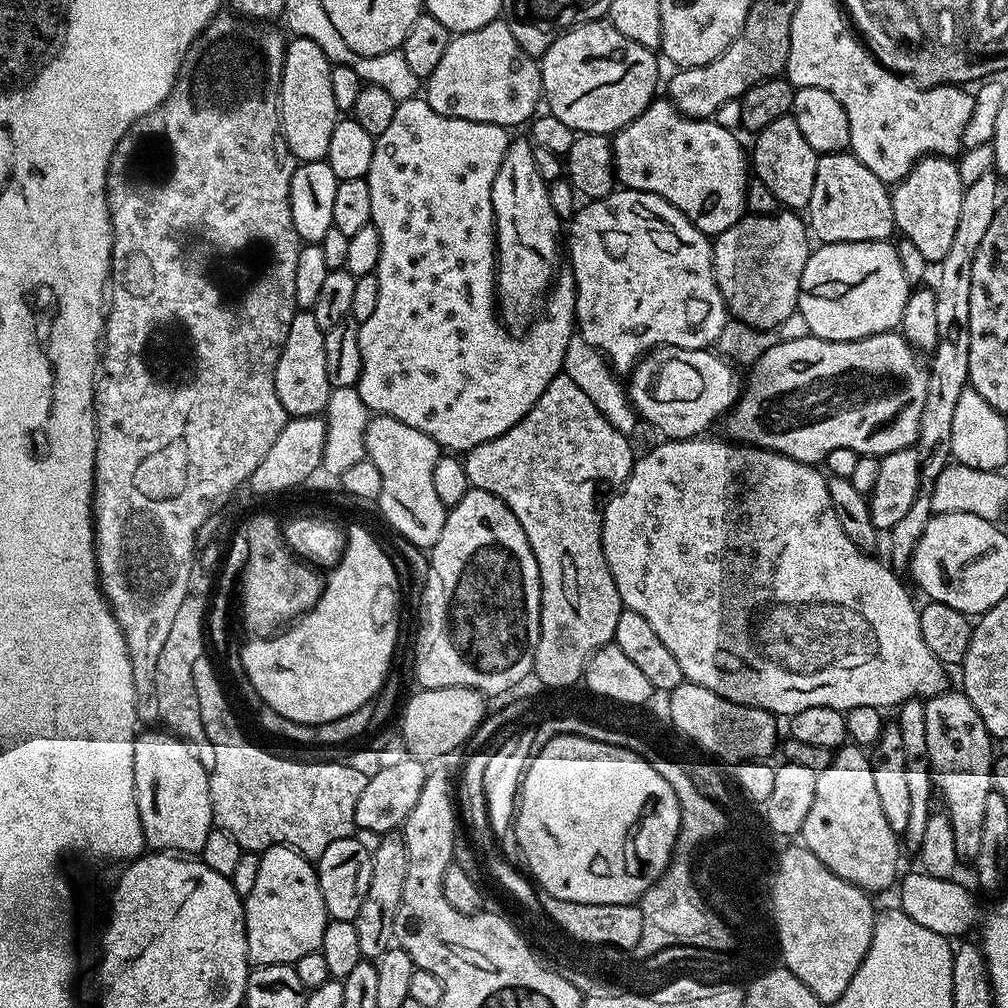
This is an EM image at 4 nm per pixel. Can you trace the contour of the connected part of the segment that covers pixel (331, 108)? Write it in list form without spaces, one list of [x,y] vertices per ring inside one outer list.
[[[298,36],[287,41],[280,75],[280,135],[288,143],[288,151],[297,161],[322,160],[330,150],[330,134],[334,134],[334,126],[338,119],[334,93],[330,87],[333,67],[332,61],[326,58],[326,54],[322,54],[321,48],[315,42],[310,42],[310,38]]]

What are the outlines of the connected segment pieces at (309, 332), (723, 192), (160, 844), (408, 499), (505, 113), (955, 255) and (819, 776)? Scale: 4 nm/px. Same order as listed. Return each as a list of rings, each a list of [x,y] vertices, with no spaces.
[[[311,310],[297,311],[296,317],[290,322],[286,342],[280,351],[280,357],[276,363],[276,393],[282,402],[285,413],[289,417],[315,416],[323,413],[327,406],[327,400],[333,390],[332,383],[328,381],[328,367],[326,366],[326,342],[324,341],[325,329],[318,326]]]
[[[657,98],[653,100],[650,106],[646,106],[646,110],[642,110],[642,114],[638,114],[638,118],[634,118],[634,122],[627,124],[625,128],[620,129],[611,137],[612,141],[612,157],[614,158],[614,166],[616,167],[616,179],[624,188],[633,188],[639,192],[649,192],[650,194],[658,194],[666,202],[670,202],[676,209],[687,218],[692,225],[705,236],[715,238],[720,233],[730,230],[730,226],[734,226],[745,215],[746,209],[744,199],[746,198],[746,190],[748,189],[748,181],[750,179],[750,160],[746,155],[746,148],[736,141],[737,133],[731,128],[723,128],[718,126],[715,119],[693,120],[691,116],[684,116],[679,110],[672,105],[671,100],[667,98]]]
[[[167,730],[159,731],[141,731],[134,742],[134,790],[145,845],[173,854],[203,853],[206,834],[214,827],[209,769],[198,762],[191,744]]]
[[[375,415],[371,417],[365,432],[365,450],[367,459],[381,471],[383,486],[376,506],[380,508],[387,522],[394,528],[393,531],[405,536],[414,546],[421,550],[430,550],[438,542],[438,534],[442,534],[442,527],[448,517],[448,511],[436,493],[433,480],[435,464],[441,457],[442,449],[429,435],[417,428],[406,426],[392,416]]]
[[[500,18],[491,20],[478,30],[453,35],[450,46],[446,46],[445,56],[439,60],[434,74],[427,78],[426,92],[427,88],[427,102],[438,114],[505,126],[527,125],[537,115],[536,103],[542,100],[539,63],[524,53],[522,46],[518,46],[518,38],[510,34],[510,26]]]
[[[993,172],[982,174],[977,181],[965,187],[962,198],[962,218],[958,226],[958,234],[954,234],[954,242],[950,245],[950,254],[946,258],[938,261],[940,273],[936,276],[934,283],[934,311],[938,322],[938,342],[930,353],[930,369],[928,371],[928,386],[926,388],[926,402],[922,404],[922,418],[918,422],[918,438],[914,445],[920,457],[920,481],[914,502],[910,505],[910,510],[906,510],[905,516],[899,522],[894,522],[892,528],[887,529],[888,536],[888,556],[891,567],[896,570],[907,569],[912,562],[912,555],[918,546],[918,538],[922,538],[922,530],[926,530],[926,522],[934,514],[930,506],[930,494],[934,494],[934,482],[938,474],[952,460],[952,447],[950,446],[950,433],[954,427],[954,406],[958,404],[958,394],[969,385],[968,367],[970,366],[970,285],[974,274],[974,254],[978,254],[978,246],[982,238],[986,238],[986,232],[990,228],[994,214],[1000,209],[1001,197],[998,190],[999,177]]]
[[[844,746],[833,755],[832,761],[828,769],[824,769],[816,774],[816,785],[814,786],[814,803],[810,805],[810,814],[806,814],[806,822],[802,826],[799,835],[802,837],[803,847],[811,850],[818,858],[818,862],[822,862],[834,874],[838,874],[838,878],[842,878],[846,882],[850,882],[854,886],[858,886],[864,892],[869,894],[877,894],[876,892],[884,892],[888,887],[895,885],[898,880],[896,871],[900,868],[900,852],[902,853],[902,844],[898,839],[898,833],[890,830],[890,822],[886,822],[886,814],[882,814],[882,806],[878,802],[878,790],[874,786],[874,774],[872,773],[872,761],[869,753],[859,746]]]

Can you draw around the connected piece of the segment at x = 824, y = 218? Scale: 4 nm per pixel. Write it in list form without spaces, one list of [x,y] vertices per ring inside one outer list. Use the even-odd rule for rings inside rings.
[[[851,151],[826,152],[817,159],[814,191],[806,209],[806,223],[813,237],[826,244],[893,239],[896,232],[892,194]]]

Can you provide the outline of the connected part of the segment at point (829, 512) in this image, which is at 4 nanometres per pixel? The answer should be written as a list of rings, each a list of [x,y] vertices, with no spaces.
[[[701,434],[691,440],[665,439],[660,442],[664,444],[650,449],[641,460],[639,457],[633,463],[628,481],[607,497],[602,508],[604,520],[600,523],[601,546],[623,607],[642,614],[642,618],[650,622],[650,627],[657,632],[658,638],[662,638],[670,654],[674,654],[678,666],[682,666],[685,681],[736,704],[761,708],[780,718],[791,718],[798,714],[798,710],[807,710],[809,706],[830,706],[841,710],[874,706],[889,710],[905,700],[939,696],[945,691],[949,687],[944,677],[946,668],[938,658],[934,658],[934,654],[930,654],[930,646],[926,646],[926,638],[922,638],[918,604],[912,601],[911,594],[896,577],[899,575],[883,559],[875,560],[875,555],[858,550],[858,546],[846,538],[846,530],[842,530],[840,516],[832,505],[828,476],[817,465],[803,464],[777,452],[751,448],[749,444],[738,444],[727,438],[715,440],[710,435]]]

